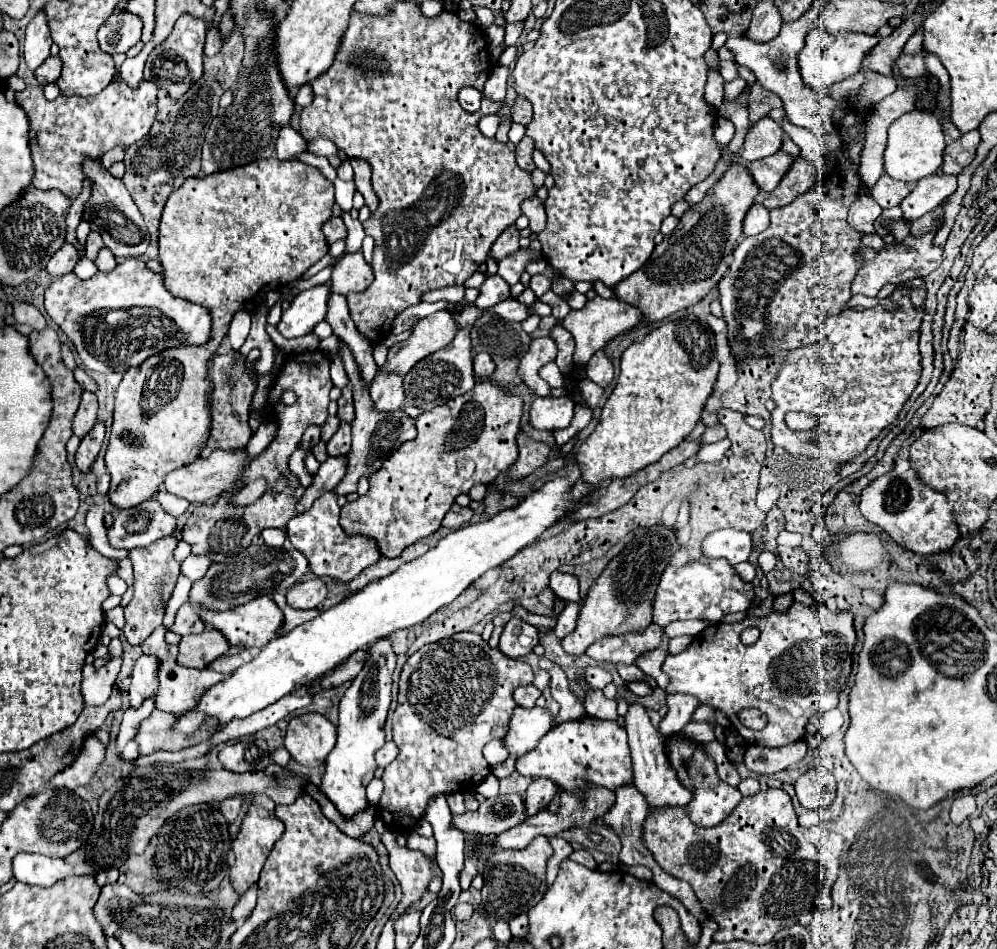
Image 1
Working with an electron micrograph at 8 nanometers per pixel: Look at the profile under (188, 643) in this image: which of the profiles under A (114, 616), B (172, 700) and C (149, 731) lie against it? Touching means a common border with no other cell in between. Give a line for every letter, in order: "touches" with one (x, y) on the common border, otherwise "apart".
A: apart
B: touches (186, 666)
C: apart

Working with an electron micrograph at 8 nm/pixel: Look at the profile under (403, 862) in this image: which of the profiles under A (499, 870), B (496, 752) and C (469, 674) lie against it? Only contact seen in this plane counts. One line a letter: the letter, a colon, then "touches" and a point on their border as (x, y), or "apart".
A: apart
B: apart
C: touches (392, 831)

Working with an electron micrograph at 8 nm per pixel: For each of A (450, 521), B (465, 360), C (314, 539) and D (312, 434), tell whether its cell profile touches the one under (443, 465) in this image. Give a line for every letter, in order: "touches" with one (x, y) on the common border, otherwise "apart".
A: touches (446, 514)
B: touches (449, 399)
C: touches (358, 534)
D: apart

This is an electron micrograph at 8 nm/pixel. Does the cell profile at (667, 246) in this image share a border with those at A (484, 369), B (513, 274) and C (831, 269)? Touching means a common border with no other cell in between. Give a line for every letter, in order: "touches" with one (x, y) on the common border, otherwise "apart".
A: apart
B: apart
C: touches (728, 261)

